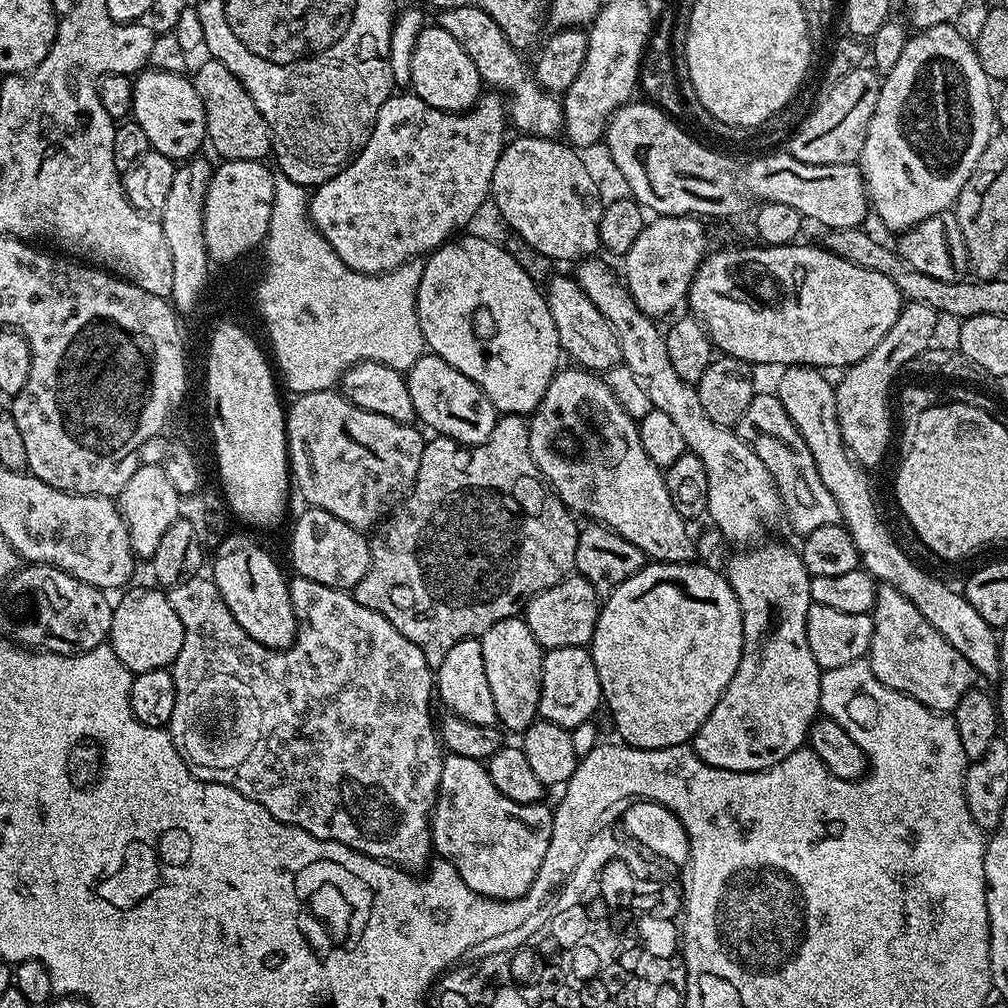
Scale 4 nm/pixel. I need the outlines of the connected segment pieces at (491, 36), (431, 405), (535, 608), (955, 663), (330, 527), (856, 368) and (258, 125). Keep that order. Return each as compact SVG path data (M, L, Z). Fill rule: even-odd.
M458 6L446 8L439 13L438 26L451 34L470 54L474 66L478 70L481 81L489 89L503 90L506 93L506 112L510 117L510 124L517 129L517 133L525 136L547 136L556 138L564 131L564 105L551 92L545 92L535 75L524 65L521 49L514 47L502 34L502 26L486 14L486 10L478 10L478 6Z
M425 354L408 369L406 379L416 420L425 429L433 428L431 431L435 435L448 436L461 446L485 444L491 438L498 419L497 410L483 390L473 380L466 378L466 374L462 374L462 370L454 370L454 366L450 366L450 362L441 356Z
M573 574L562 582L535 593L527 601L522 618L530 626L530 634L534 634L540 647L545 650L566 646L583 648L591 645L601 607L602 597L596 593L594 586L590 586L590 582L586 582L584 576Z
M881 583L877 587L870 615L873 634L870 638L866 663L872 669L872 679L899 695L922 702L922 706L926 706L931 712L955 713L958 702L962 702L962 698L978 680L978 674L972 669L970 662L966 662L966 658L962 658L962 654L958 654L958 650L954 650L954 646L950 646L950 642L946 642L946 638L942 638L942 634L938 634L938 630L934 630L930 622L926 622L918 606L914 606L914 602L910 602L910 598L906 598L894 586Z
M311 506L303 510L305 512L292 528L292 541L288 544L288 552L292 555L291 571L302 578L310 578L310 582L322 582L322 586L355 589L372 561L369 537L361 529L342 522L342 518L334 518L334 514L326 510Z
M908 302L901 307L900 316L894 326L866 354L864 360L849 364L844 376L835 385L838 426L842 430L842 442L848 448L852 459L865 470L872 470L875 464L884 460L888 452L888 443L892 440L892 412L888 409L888 391L892 388L892 379L899 368L903 369L922 350L933 347L936 336L938 314L922 302Z
M208 58L205 64L194 75L194 83L198 90L198 98L202 98L202 106L206 110L206 126L208 127L207 143L212 144L214 151L225 160L258 160L272 152L272 132L268 129L266 118L254 106L250 94L238 82L238 78L222 62Z

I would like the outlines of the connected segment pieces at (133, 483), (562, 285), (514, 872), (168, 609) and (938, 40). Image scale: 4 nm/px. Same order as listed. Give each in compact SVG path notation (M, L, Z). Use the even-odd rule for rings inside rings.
M163 463L141 464L130 474L130 482L120 491L118 503L120 513L128 524L133 553L139 559L151 559L162 535L170 528L173 522L181 519L180 500L182 493L176 489L172 476L166 474Z
M553 275L547 281L546 295L550 306L550 318L554 318L554 326L558 330L560 347L563 355L567 359L568 356L572 359L569 361L597 374L606 374L621 363L618 338L614 334L610 322L606 322L606 318L602 318L602 314L598 314L594 302L590 302L590 298L586 298L586 294L576 285L576 281L571 275Z
M445 755L440 789L436 795L436 804L432 807L430 821L433 849L455 866L462 882L466 882L466 886L470 886L470 890L479 896L491 896L494 900L516 900L526 894L526 890L530 890L552 841L553 809L546 805L544 802L514 802L506 798L506 794L502 794L494 782L490 782L490 774L481 761Z
M129 587L116 608L112 609L112 625L108 631L110 647L133 674L171 666L176 661L178 650L182 650L183 637L182 622L159 587Z
M955 23L939 24L929 28L919 29L915 34L909 35L906 46L902 50L902 58L894 62L894 70L890 70L883 77L878 94L878 106L874 106L874 118L870 118L870 126L866 130L866 142L860 151L858 167L864 176L864 186L870 201L871 211L889 228L893 234L899 234L913 228L918 222L930 218L939 212L947 212L953 207L970 174L976 169L978 158L982 158L982 150L990 142L994 129L997 127L996 100L994 99L994 84L988 79L986 70L982 70L982 62L978 62L973 41L968 40L956 29Z

